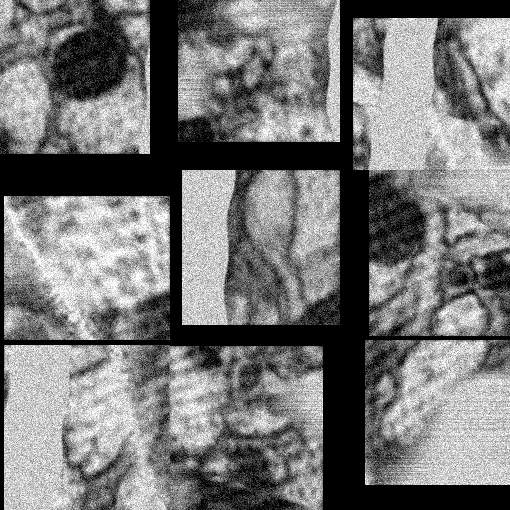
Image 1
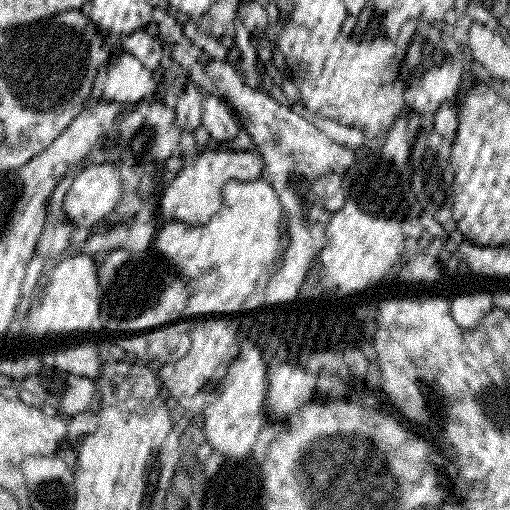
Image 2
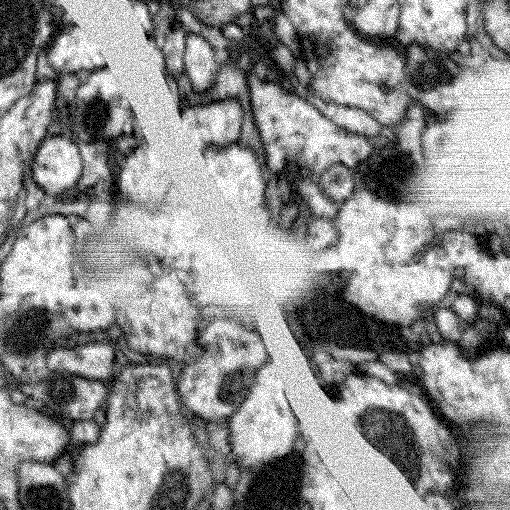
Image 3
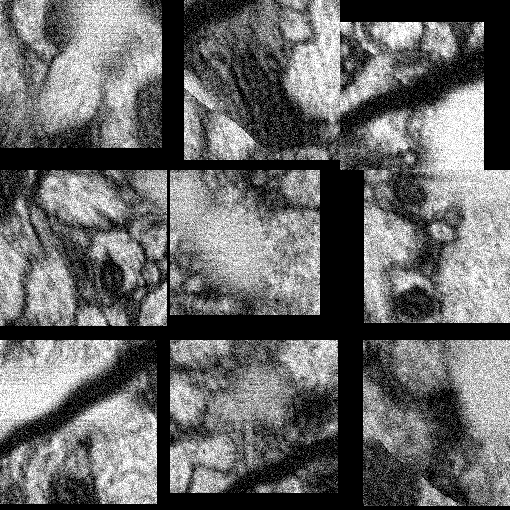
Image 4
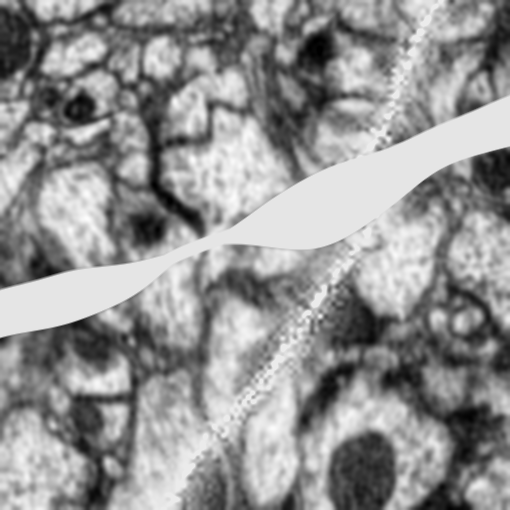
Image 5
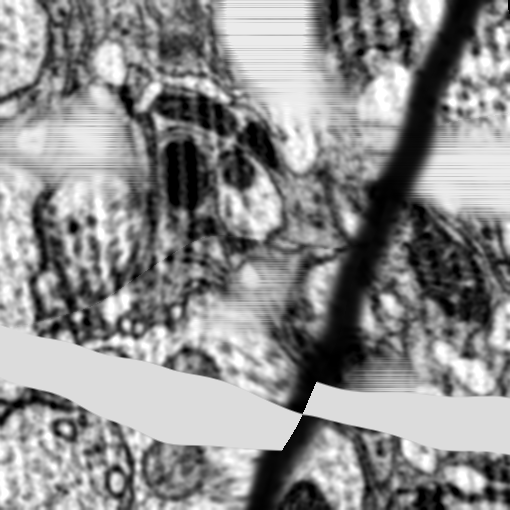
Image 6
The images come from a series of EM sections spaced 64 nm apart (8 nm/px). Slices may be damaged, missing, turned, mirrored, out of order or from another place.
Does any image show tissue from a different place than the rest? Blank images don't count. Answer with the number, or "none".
6

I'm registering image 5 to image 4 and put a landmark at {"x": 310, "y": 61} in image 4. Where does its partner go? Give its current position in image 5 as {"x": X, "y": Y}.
{"x": 380, "y": 264}

